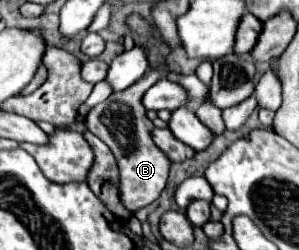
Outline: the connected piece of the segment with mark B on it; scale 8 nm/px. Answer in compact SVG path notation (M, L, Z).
M152 69L142 79L138 79L130 89L112 93L110 99L100 103L86 115L88 131L92 131L96 137L100 137L116 157L118 171L120 171L118 197L120 197L122 205L134 213L160 197L162 189L166 187L168 171L172 165L172 161L166 155L162 155L162 151L158 151L158 147L154 147L154 141L152 141L154 123L146 117L146 109L142 105L144 93L154 83L158 83L162 77L164 77L164 69Z

